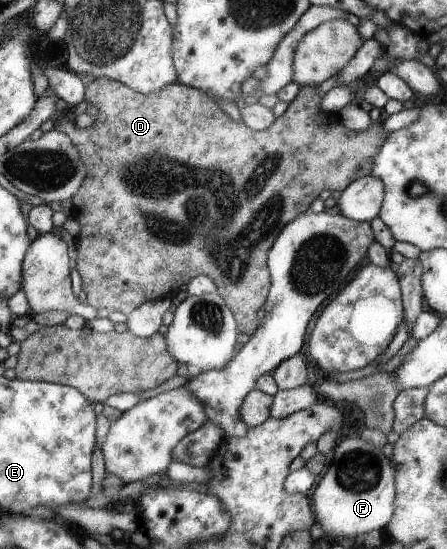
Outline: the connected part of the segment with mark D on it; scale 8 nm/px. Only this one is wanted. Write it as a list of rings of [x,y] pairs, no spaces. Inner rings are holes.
[[[92,78],[87,80],[86,87],[87,101],[99,108],[99,115],[97,115],[97,119],[95,118],[95,125],[91,125],[91,127],[87,128],[77,128],[73,119],[68,115],[68,113],[59,114],[56,112],[55,115],[53,115],[53,125],[55,130],[65,133],[65,135],[67,135],[67,137],[69,137],[73,143],[75,143],[77,151],[81,153],[81,159],[83,159],[83,163],[87,165],[87,175],[85,175],[85,179],[83,179],[83,185],[81,185],[79,191],[77,191],[77,193],[71,197],[71,200],[73,200],[73,206],[70,216],[77,220],[81,225],[80,238],[77,240],[77,251],[79,254],[77,257],[76,269],[81,275],[82,290],[87,294],[87,304],[89,306],[96,308],[97,310],[107,309],[110,312],[121,312],[127,316],[129,316],[134,310],[138,309],[148,300],[162,298],[172,299],[173,295],[184,289],[191,279],[203,274],[204,276],[209,277],[215,283],[218,293],[223,297],[223,300],[226,301],[226,304],[229,305],[231,312],[234,313],[234,316],[237,317],[239,333],[247,334],[249,336],[255,334],[255,331],[259,328],[259,317],[257,317],[257,311],[259,311],[259,309],[261,309],[261,305],[267,301],[267,291],[270,291],[271,279],[269,269],[269,252],[273,249],[274,244],[277,242],[278,236],[282,234],[283,227],[286,227],[287,223],[294,222],[296,218],[299,218],[299,215],[308,212],[310,210],[311,203],[317,199],[317,195],[319,195],[321,191],[329,190],[333,192],[338,190],[343,192],[357,179],[370,175],[370,172],[373,170],[375,155],[379,154],[379,151],[382,150],[383,143],[386,143],[386,140],[389,138],[387,131],[381,127],[381,120],[374,122],[373,125],[371,125],[369,129],[365,129],[365,131],[349,131],[347,127],[343,126],[341,117],[339,115],[333,115],[331,113],[327,114],[326,112],[322,111],[322,97],[319,95],[319,93],[317,93],[316,86],[300,87],[297,97],[291,101],[287,111],[285,111],[281,117],[277,117],[277,119],[275,119],[275,121],[273,121],[273,123],[271,123],[267,129],[263,129],[262,131],[253,131],[253,129],[247,127],[247,125],[243,122],[233,120],[225,111],[223,111],[221,107],[219,107],[218,104],[214,102],[213,98],[207,95],[206,92],[198,91],[197,89],[193,89],[193,87],[188,87],[179,84],[178,82],[171,83],[169,87],[163,87],[161,91],[155,91],[155,93],[151,95],[143,95],[141,93],[132,91],[129,87],[126,87],[125,84],[105,78]],[[189,205],[205,205],[205,207],[203,207],[203,209],[205,209],[205,213],[203,213],[203,219],[199,219],[199,215],[197,215],[197,213],[195,213],[195,215],[191,215],[191,211],[189,211]]]

